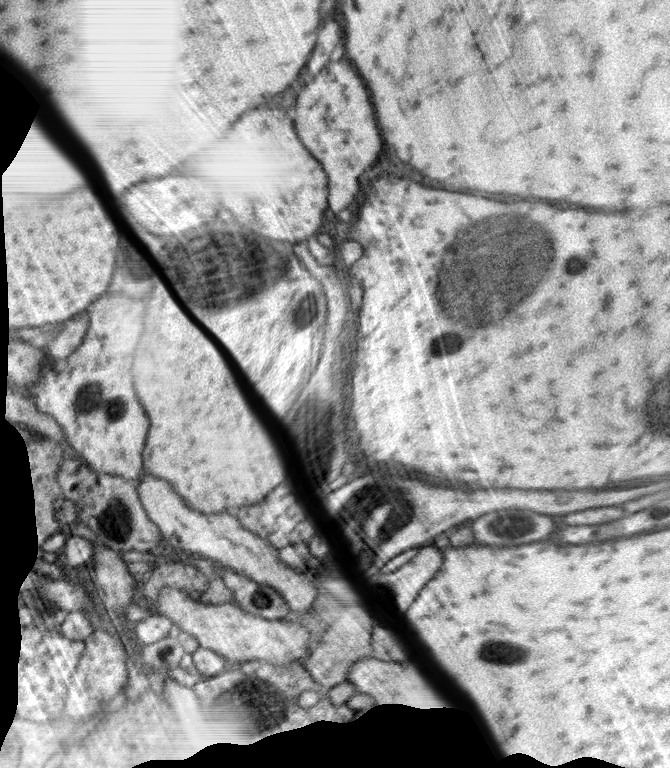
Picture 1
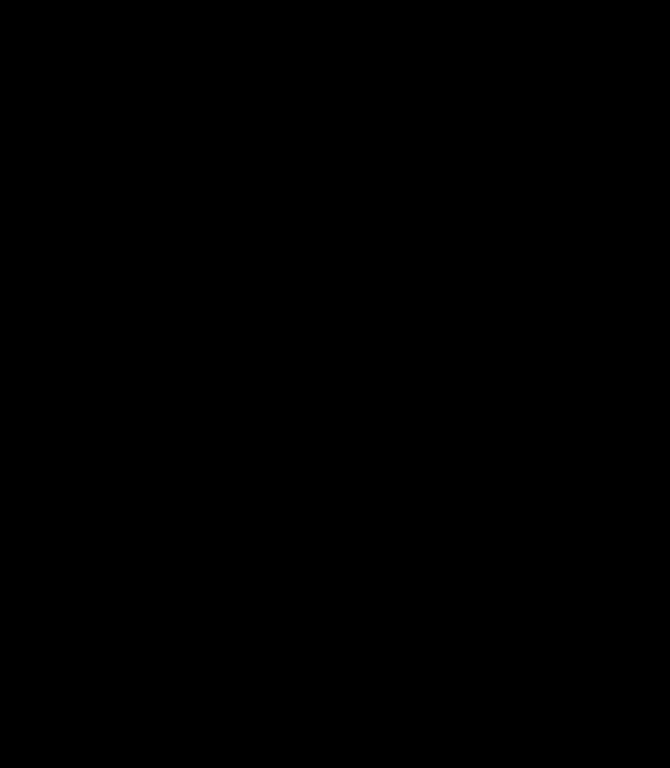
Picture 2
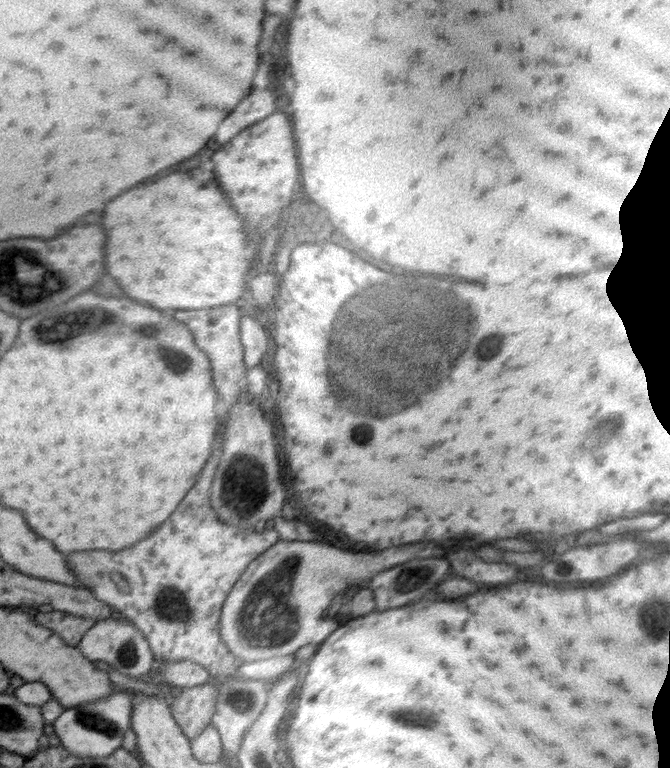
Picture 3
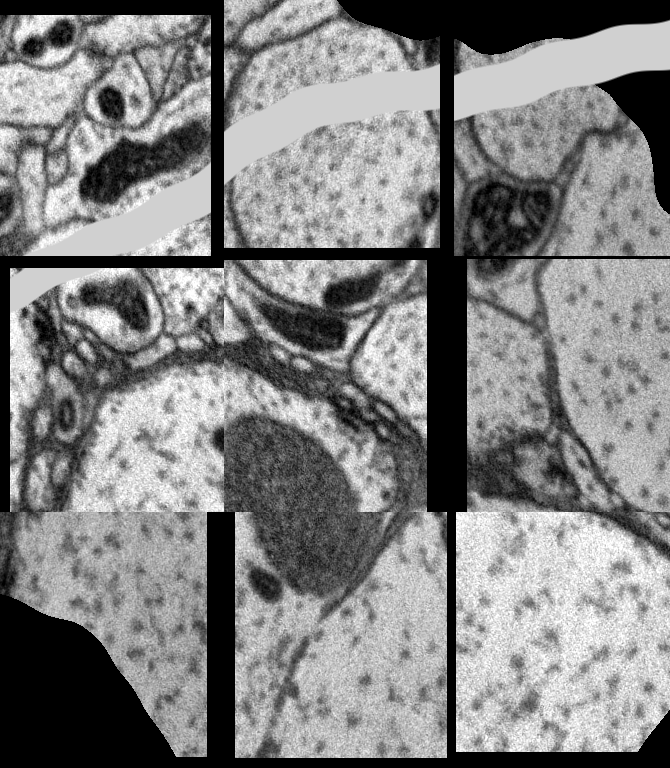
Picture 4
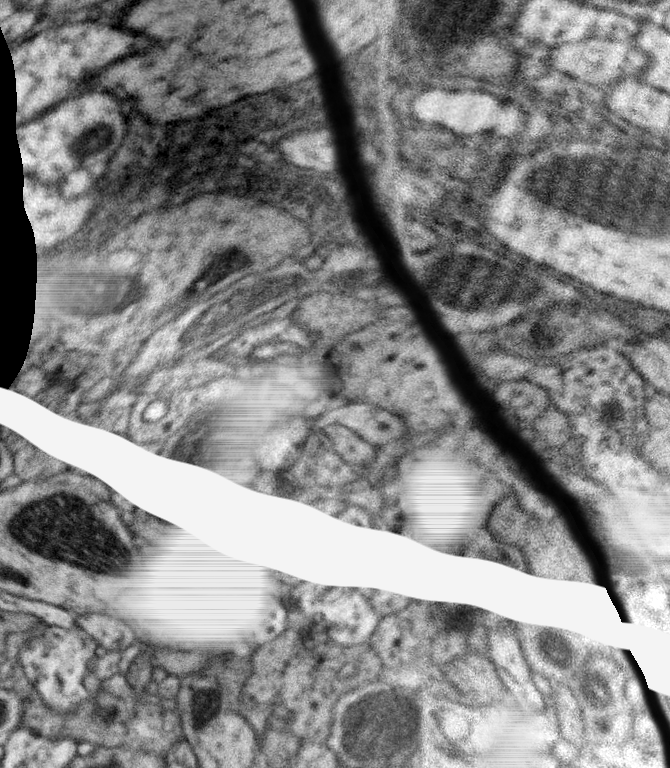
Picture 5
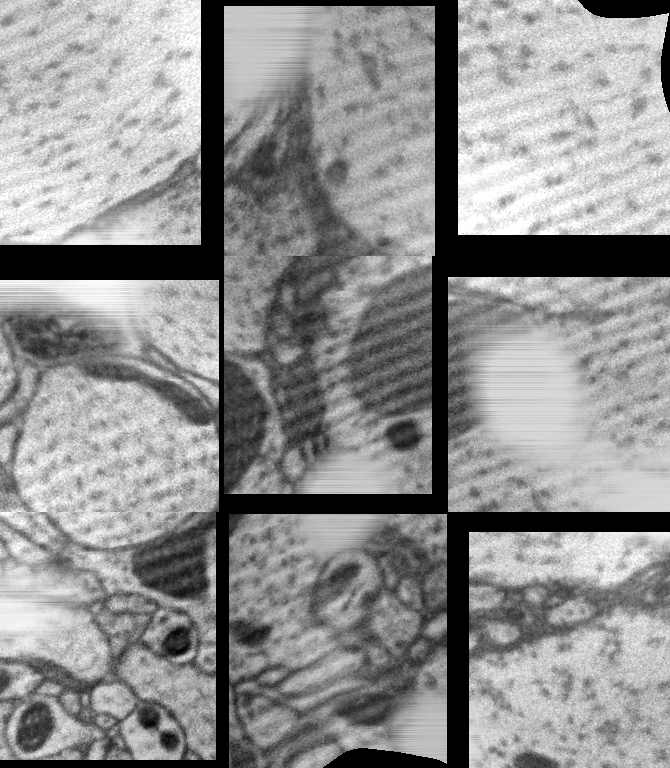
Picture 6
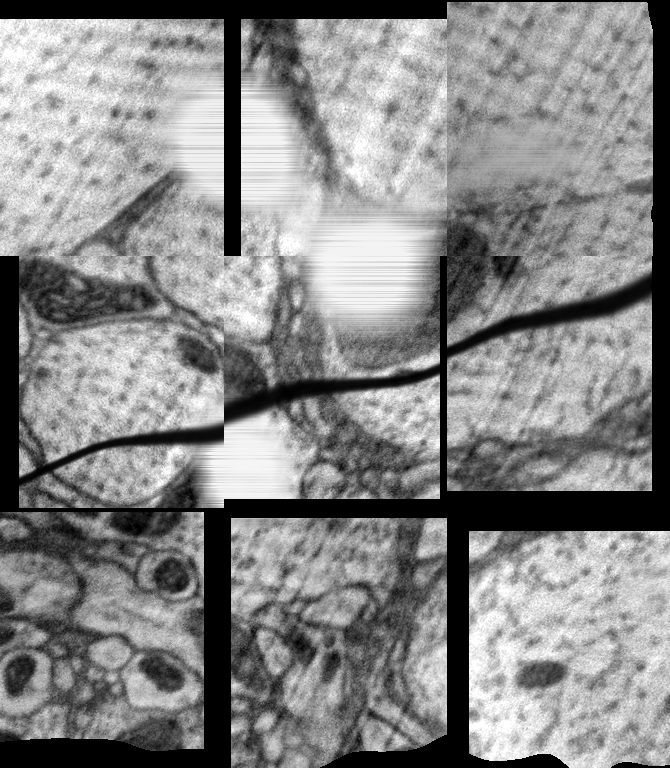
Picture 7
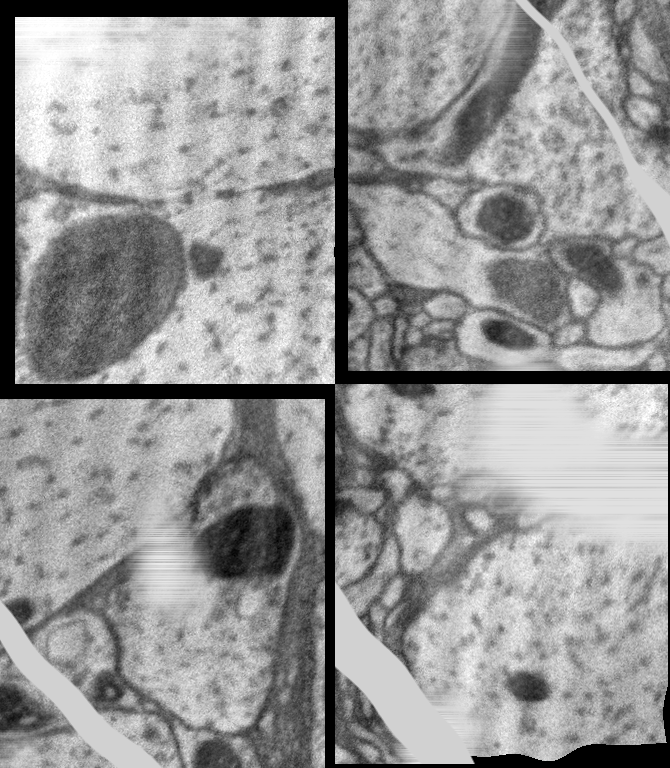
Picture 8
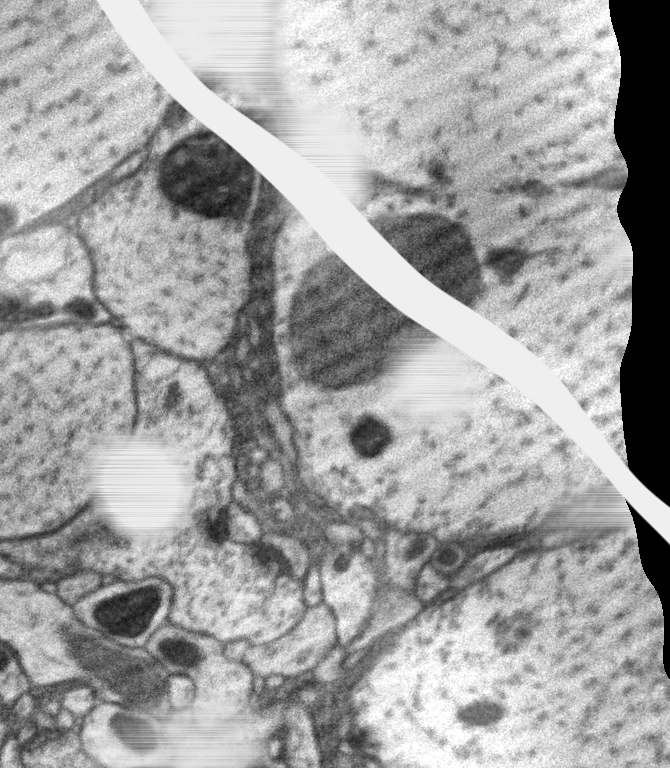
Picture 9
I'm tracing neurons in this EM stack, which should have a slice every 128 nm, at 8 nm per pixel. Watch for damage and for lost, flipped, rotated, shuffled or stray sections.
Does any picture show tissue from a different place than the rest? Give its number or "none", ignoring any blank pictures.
5

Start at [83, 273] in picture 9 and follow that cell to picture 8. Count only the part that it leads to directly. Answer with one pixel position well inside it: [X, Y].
[75, 655]

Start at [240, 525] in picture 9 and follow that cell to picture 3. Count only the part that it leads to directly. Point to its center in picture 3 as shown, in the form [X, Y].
[275, 607]

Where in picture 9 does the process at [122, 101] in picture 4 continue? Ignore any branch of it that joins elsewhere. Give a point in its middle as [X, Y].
[126, 612]

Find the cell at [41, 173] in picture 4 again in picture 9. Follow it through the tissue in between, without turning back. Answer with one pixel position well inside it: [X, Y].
[295, 655]

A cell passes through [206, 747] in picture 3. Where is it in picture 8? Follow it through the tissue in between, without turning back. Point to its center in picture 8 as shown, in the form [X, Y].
[583, 298]

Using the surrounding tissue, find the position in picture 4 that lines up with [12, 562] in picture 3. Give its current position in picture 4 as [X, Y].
[249, 12]

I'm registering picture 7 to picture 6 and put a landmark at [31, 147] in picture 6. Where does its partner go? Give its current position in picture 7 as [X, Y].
[24, 157]

